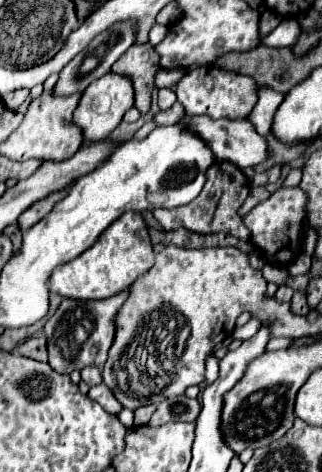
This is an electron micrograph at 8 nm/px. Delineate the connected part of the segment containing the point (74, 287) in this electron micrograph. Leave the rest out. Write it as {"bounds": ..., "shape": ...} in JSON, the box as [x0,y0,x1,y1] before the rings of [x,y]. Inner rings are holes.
{"bounds":[50,211,154,299],"shape":[[[128,211],[120,215],[100,237],[98,241],[78,255],[54,269],[50,277],[50,291],[62,297],[72,299],[106,299],[116,295],[118,291],[128,289],[144,271],[154,265],[154,249],[148,233],[148,225],[138,211]]]}

